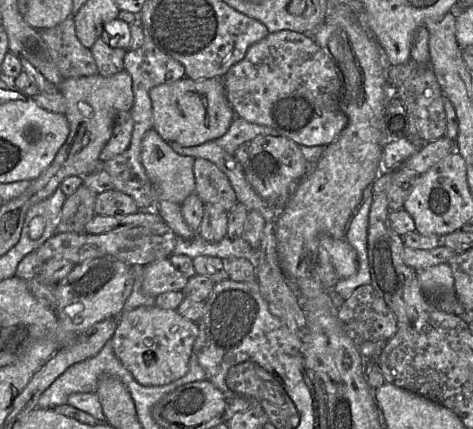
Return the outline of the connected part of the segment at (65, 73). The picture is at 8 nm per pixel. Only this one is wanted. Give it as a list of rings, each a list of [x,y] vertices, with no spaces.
[[[68,17],[53,28],[38,31],[64,79],[97,74],[91,49],[84,47],[76,36],[74,17]]]

